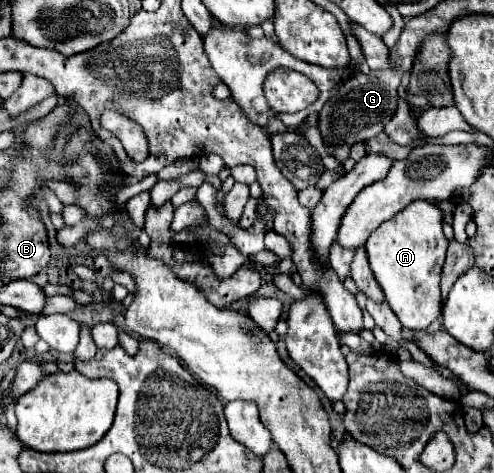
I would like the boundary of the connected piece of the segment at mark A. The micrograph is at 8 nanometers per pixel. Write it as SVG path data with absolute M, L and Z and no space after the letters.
M424 200L408 204L404 210L400 210L400 214L396 214L388 222L382 222L368 238L366 254L368 254L370 270L376 278L376 282L380 284L380 288L386 296L386 302L390 304L392 312L398 316L398 320L404 328L426 330L430 326L430 322L434 322L440 316L442 300L440 300L438 282L440 282L440 270L442 270L444 258L446 258L446 248L448 248L448 240L442 232L442 214L432 202L424 202Z

